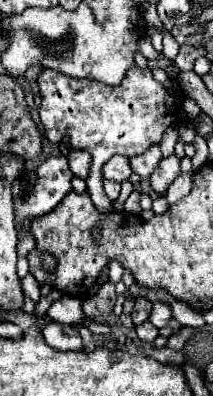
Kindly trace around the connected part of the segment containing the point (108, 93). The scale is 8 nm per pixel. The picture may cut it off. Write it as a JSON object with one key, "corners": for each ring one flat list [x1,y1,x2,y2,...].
{"corners":[[132,65,120,85,112,87,100,81,74,79,56,71,44,69,38,77,42,95,40,121,44,125,44,137,48,141,70,141,72,149,84,149,92,155,90,175,86,179,88,195,92,197,98,213,110,213,112,201,102,189,102,165,112,155,134,157,148,147,158,145,168,127,178,123,178,95,152,77,146,67]]}

